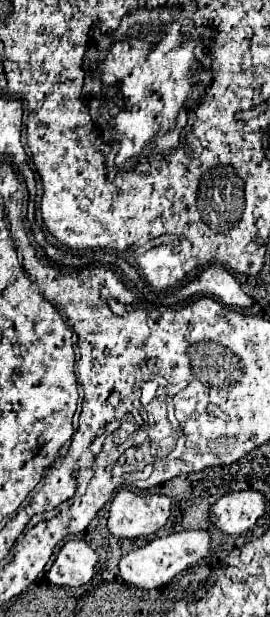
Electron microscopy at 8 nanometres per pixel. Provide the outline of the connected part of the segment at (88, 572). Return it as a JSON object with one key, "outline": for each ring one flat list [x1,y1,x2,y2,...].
{"outline":[[70,540,62,545,48,571,48,579,60,587,80,587,94,575,98,563,96,551,84,540]]}

